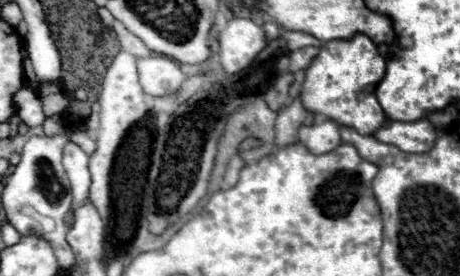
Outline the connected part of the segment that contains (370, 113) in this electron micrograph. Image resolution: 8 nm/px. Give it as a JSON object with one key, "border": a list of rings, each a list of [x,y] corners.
{"border":[[[355,35],[349,41],[329,41],[321,47],[321,53],[313,59],[305,73],[305,83],[301,87],[303,105],[313,113],[353,127],[361,135],[371,135],[387,121],[373,97],[373,89],[385,71],[385,59],[379,55],[377,45],[369,37]]]}

